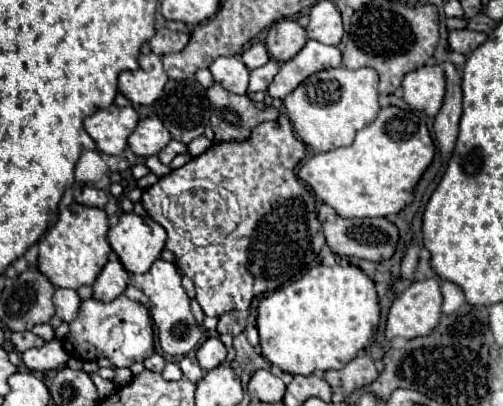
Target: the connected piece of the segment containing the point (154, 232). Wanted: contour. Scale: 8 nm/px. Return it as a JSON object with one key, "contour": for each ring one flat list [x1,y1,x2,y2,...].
{"contour":[[123,213,107,235,113,253,129,273,147,273,151,263,161,255,165,239,167,233,161,225,135,213]]}

